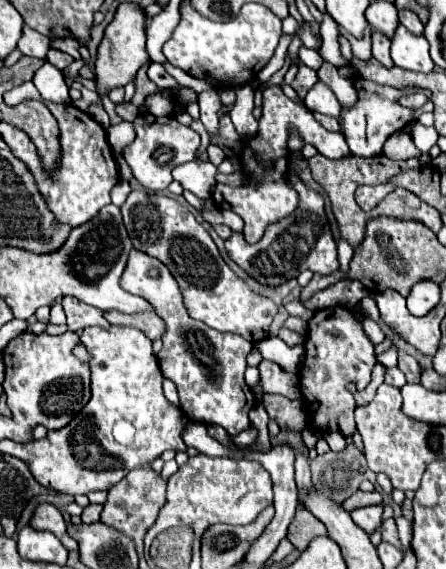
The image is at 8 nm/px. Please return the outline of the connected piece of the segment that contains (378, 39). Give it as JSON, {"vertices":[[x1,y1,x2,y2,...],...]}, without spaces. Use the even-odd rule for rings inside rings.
{"vertices":[[373,32,373,58,377,58,385,68,393,68,393,60,389,56,389,38,385,38,381,32]]}

